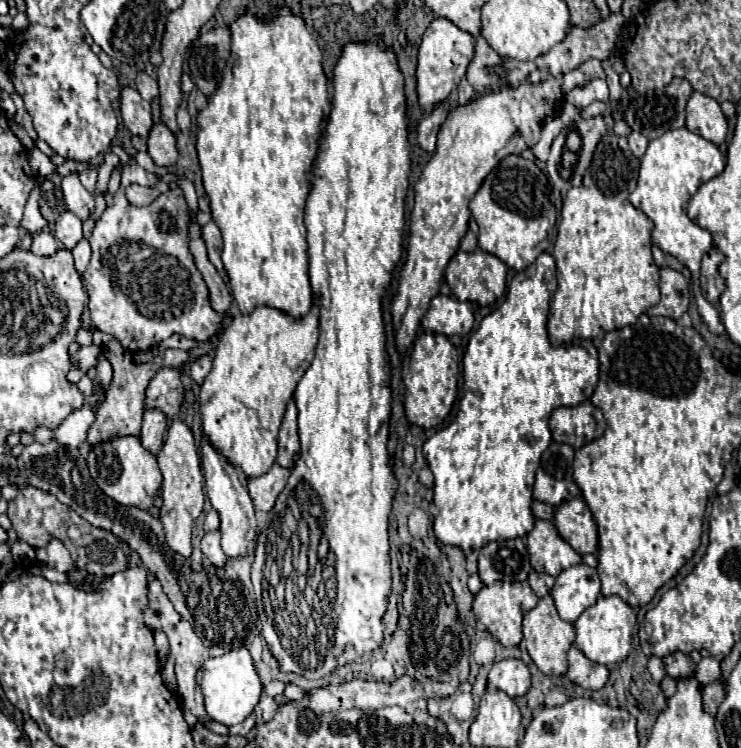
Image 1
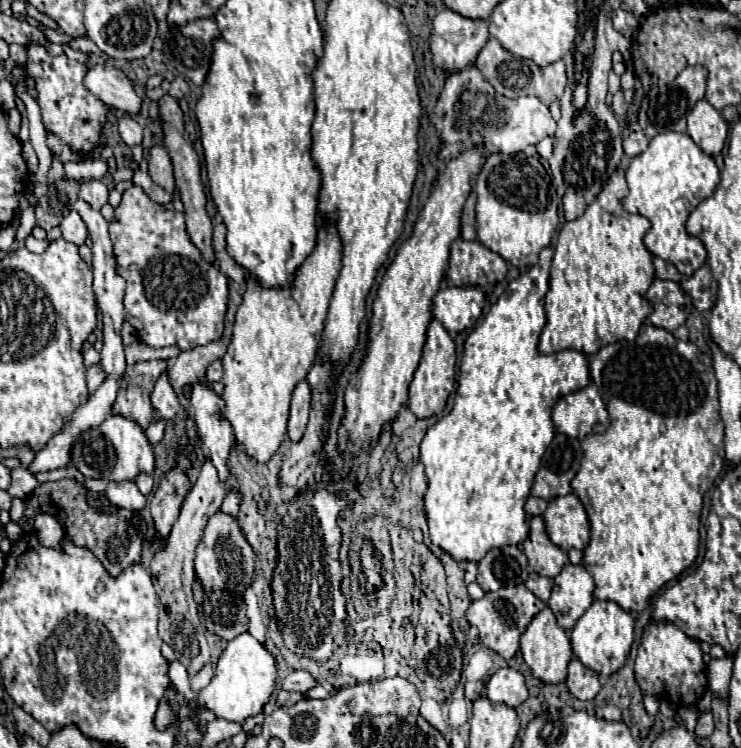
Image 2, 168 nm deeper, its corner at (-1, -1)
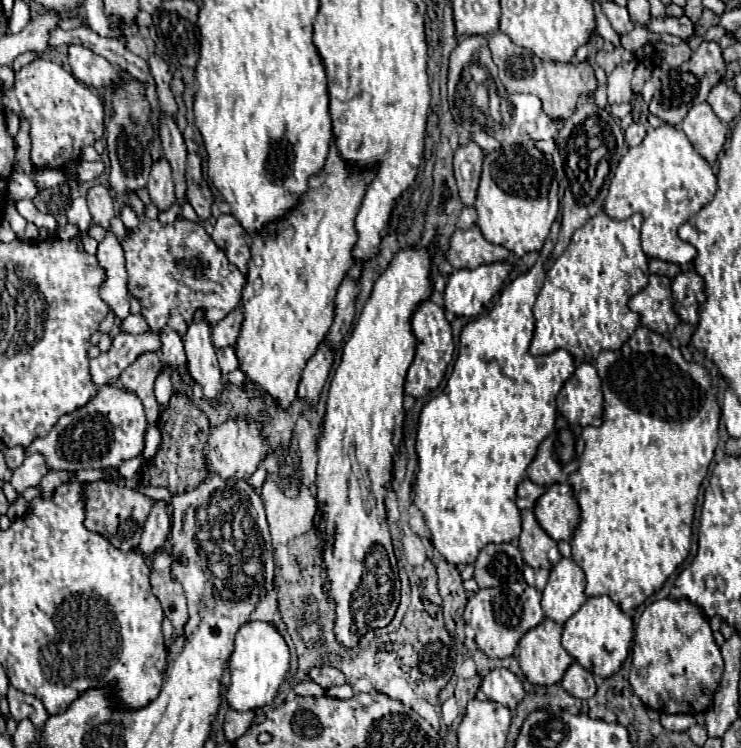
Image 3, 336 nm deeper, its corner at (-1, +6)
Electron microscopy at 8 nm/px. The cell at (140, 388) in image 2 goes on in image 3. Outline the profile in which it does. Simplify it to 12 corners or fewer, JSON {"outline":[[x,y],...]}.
{"outline":[[141,354],[121,374],[123,386],[141,398],[149,424],[159,418],[153,384],[161,362]]}

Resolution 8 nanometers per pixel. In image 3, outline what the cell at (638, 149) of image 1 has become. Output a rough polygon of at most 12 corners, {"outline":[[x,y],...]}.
{"outline":[[631,124],[625,130],[629,146],[641,144],[645,138],[645,126]]}

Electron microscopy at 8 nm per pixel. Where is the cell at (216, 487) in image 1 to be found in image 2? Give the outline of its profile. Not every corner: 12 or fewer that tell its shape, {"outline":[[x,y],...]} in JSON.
{"outline":[[193,385],[195,425],[219,479],[229,477],[233,429],[221,397]]}

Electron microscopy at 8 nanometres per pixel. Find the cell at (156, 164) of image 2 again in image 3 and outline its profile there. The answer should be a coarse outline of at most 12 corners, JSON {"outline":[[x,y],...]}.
{"outline":[[169,162],[153,164],[147,182],[159,212],[175,204]]}

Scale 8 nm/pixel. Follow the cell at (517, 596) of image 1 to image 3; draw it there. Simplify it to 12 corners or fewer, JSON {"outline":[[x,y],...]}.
{"outline":[[525,582],[479,590],[465,622],[489,658],[513,656],[545,620]]}

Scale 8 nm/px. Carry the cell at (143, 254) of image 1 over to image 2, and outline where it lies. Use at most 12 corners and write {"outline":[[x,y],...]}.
{"outline":[[141,187],[109,223],[125,321],[149,347],[217,341],[229,279]]}

